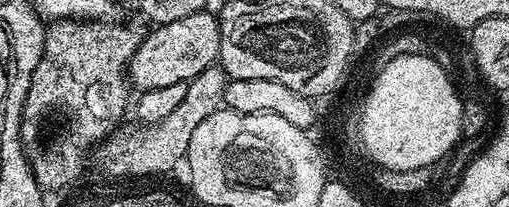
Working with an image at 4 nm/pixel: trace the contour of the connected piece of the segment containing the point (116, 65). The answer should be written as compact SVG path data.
M64 18L46 25L41 62L37 62L37 70L33 70L29 94L25 94L23 103L19 141L23 144L23 153L27 156L27 164L31 167L35 181L44 190L67 188L82 174L87 164L87 147L106 140L124 123L123 115L126 112L128 115L129 101L132 99L132 89L125 73L144 38L144 25L102 24L99 20L79 19L83 18Z

